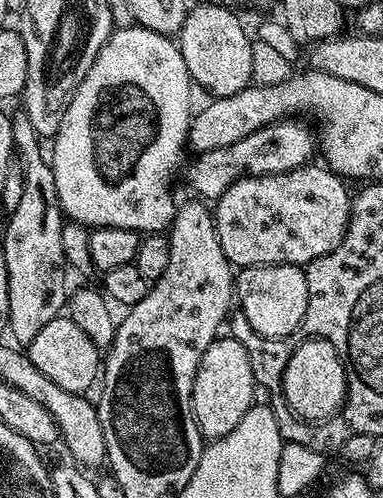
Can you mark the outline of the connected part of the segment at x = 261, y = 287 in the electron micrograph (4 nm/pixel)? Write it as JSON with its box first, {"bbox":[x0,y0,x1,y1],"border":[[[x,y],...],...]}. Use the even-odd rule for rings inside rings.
{"bbox":[235,262,308,339],"border":[[[284,262],[274,266],[243,266],[236,271],[235,302],[256,334],[292,339],[292,334],[302,329],[308,299],[307,276],[300,266],[288,266]]]}

